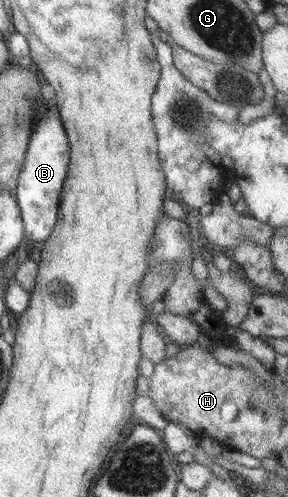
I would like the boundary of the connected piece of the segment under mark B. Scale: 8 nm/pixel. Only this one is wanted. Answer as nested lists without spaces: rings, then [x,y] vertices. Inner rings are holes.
[[[46,109],[35,123],[35,133],[27,149],[23,170],[19,173],[16,199],[22,209],[26,234],[32,241],[44,241],[50,237],[55,224],[59,222],[59,207],[63,186],[66,185],[70,159],[69,141],[62,117],[57,109]]]

